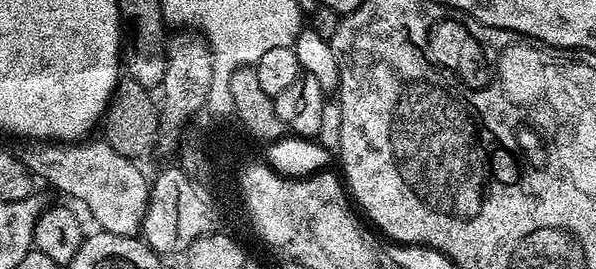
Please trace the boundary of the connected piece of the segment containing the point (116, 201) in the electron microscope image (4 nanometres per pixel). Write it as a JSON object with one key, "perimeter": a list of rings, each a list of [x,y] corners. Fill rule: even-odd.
{"perimeter":[[[95,139],[86,142],[27,142],[22,145],[21,159],[32,176],[80,200],[91,211],[92,218],[108,232],[108,237],[135,236],[143,224],[151,194],[148,177],[143,177],[134,159],[119,154],[105,139]]]}

